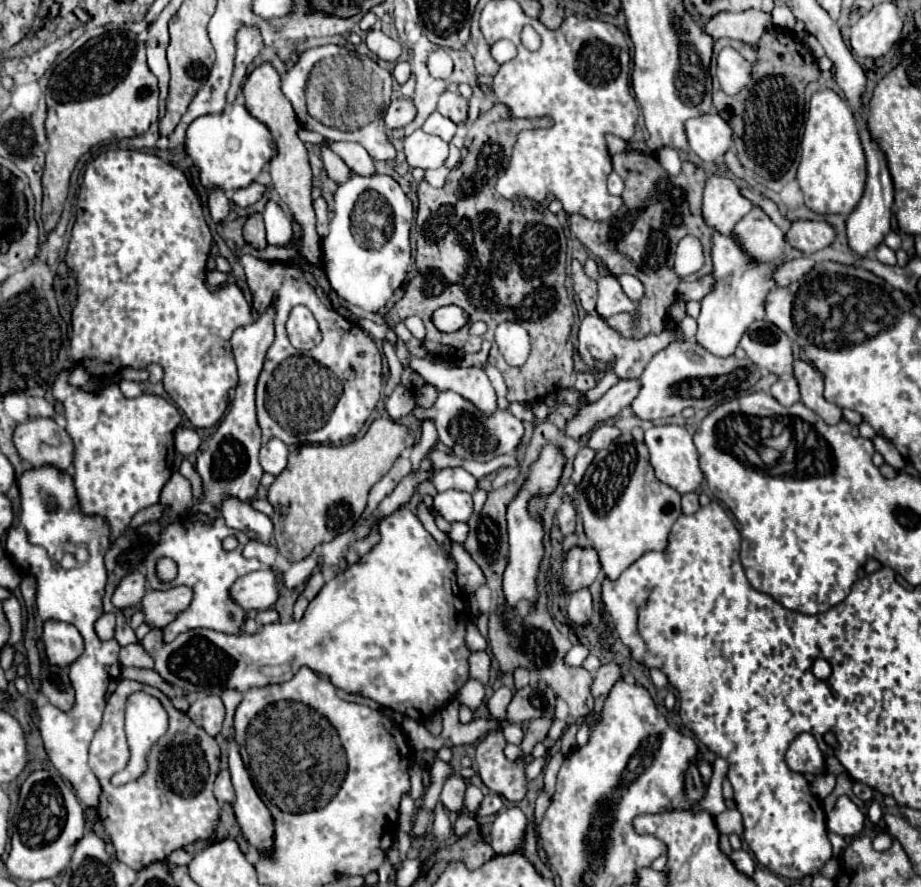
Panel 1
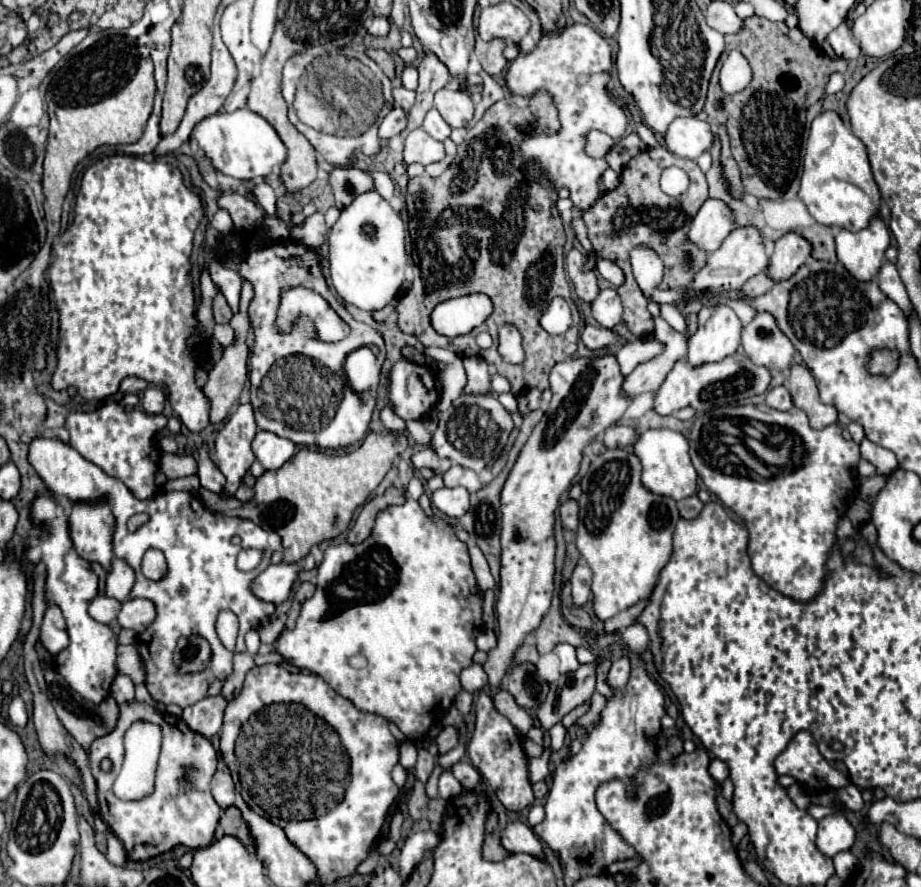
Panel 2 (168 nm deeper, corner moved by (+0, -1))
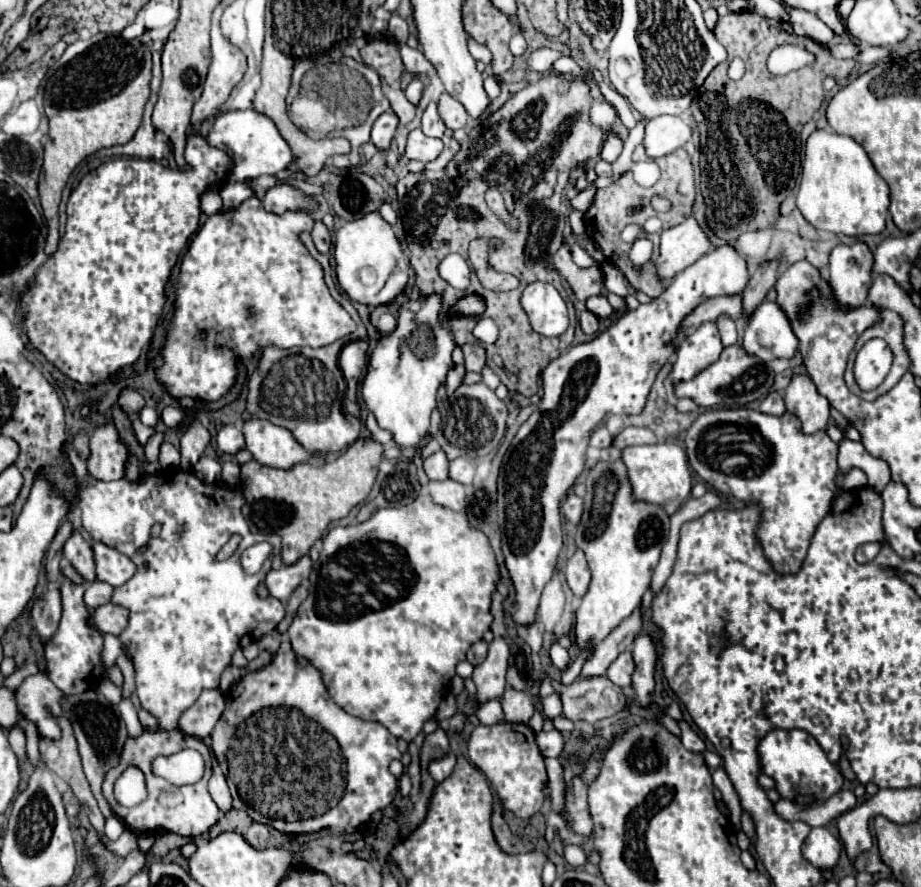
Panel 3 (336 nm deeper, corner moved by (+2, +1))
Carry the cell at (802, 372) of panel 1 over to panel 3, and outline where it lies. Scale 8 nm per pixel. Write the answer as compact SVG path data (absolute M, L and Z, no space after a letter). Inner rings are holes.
M793 375L785 389L785 407L803 423L803 433L815 433L827 427L829 401L817 391L807 375Z

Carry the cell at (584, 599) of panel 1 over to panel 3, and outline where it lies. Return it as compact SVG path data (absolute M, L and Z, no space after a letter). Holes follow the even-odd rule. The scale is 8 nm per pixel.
M575 551L575 555L567 561L565 565L565 579L573 591L575 597L583 597L585 591L589 589L589 583L591 583L591 571L589 571L589 565L585 561L585 555L583 551Z

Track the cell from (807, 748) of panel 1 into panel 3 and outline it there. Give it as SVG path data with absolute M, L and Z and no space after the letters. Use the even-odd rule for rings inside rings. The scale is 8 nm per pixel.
M771 729L759 743L761 769L765 775L773 777L777 783L777 791L793 801L793 803L813 803L829 799L843 785L843 775L833 765L819 743L801 729Z

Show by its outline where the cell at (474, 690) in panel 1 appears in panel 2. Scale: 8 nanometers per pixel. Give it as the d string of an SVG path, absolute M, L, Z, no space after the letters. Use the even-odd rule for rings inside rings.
M473 663L471 667L463 669L463 673L461 673L461 685L463 685L463 689L465 689L465 691L475 693L475 691L483 689L483 687L485 687L485 683L487 683L487 673L483 671L483 667L481 667L481 665Z

